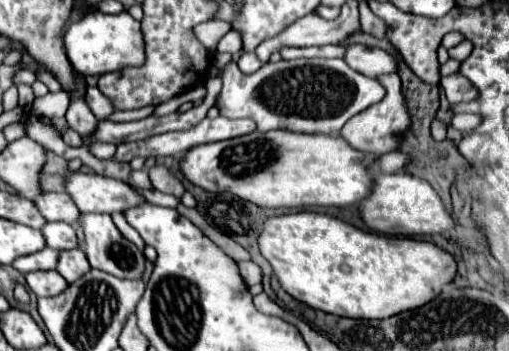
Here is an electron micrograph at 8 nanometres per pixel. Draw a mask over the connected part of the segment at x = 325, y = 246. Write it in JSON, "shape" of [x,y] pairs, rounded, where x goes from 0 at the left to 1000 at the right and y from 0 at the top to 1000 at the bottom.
{"shape":[[[607,601],[525,624],[509,675],[509,709],[532,749],[552,818],[572,846],[615,880],[694,909],[760,909],[780,892],[831,875],[851,858],[898,783],[898,744],[890,726],[855,692],[721,664],[674,635],[662,618]]]}

